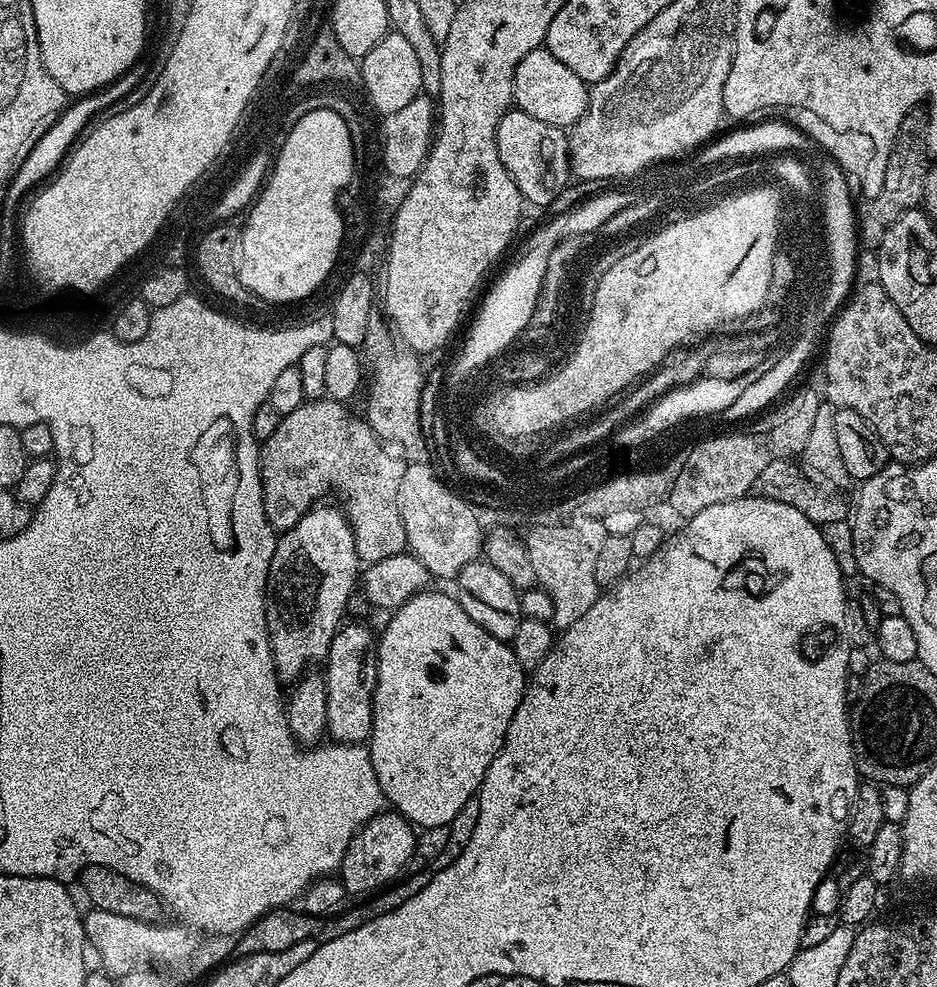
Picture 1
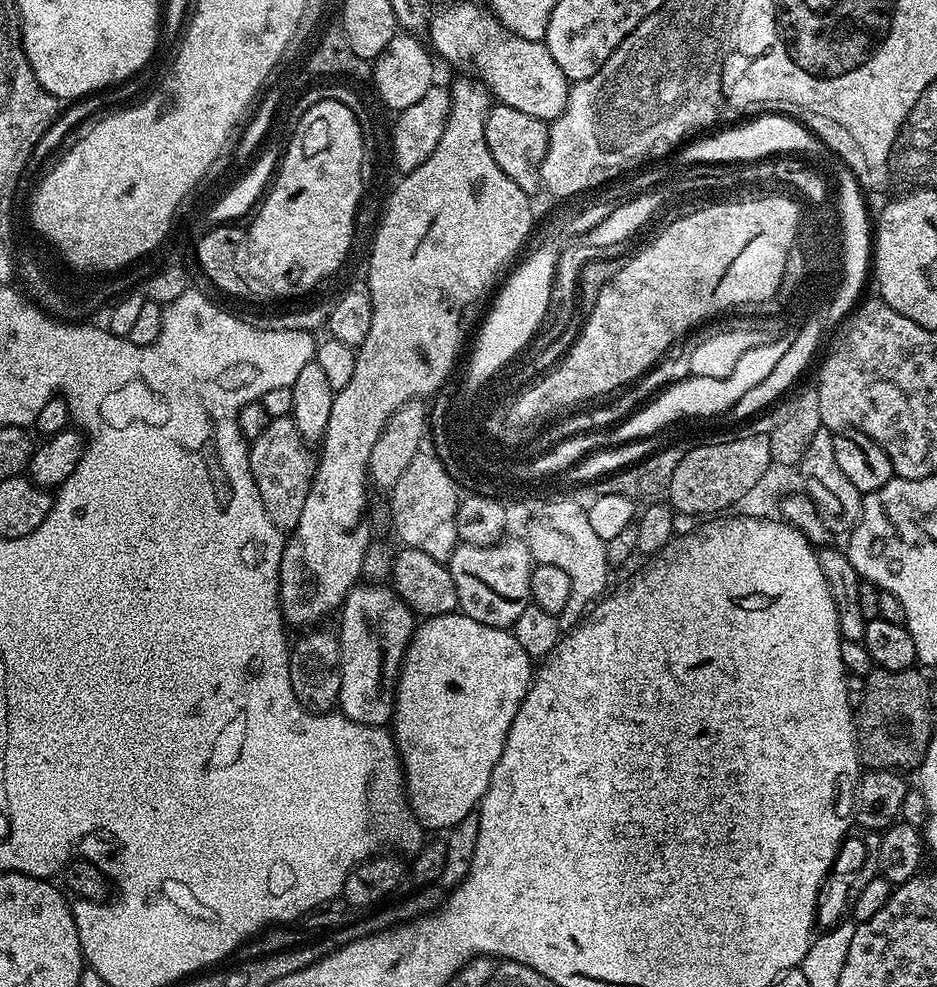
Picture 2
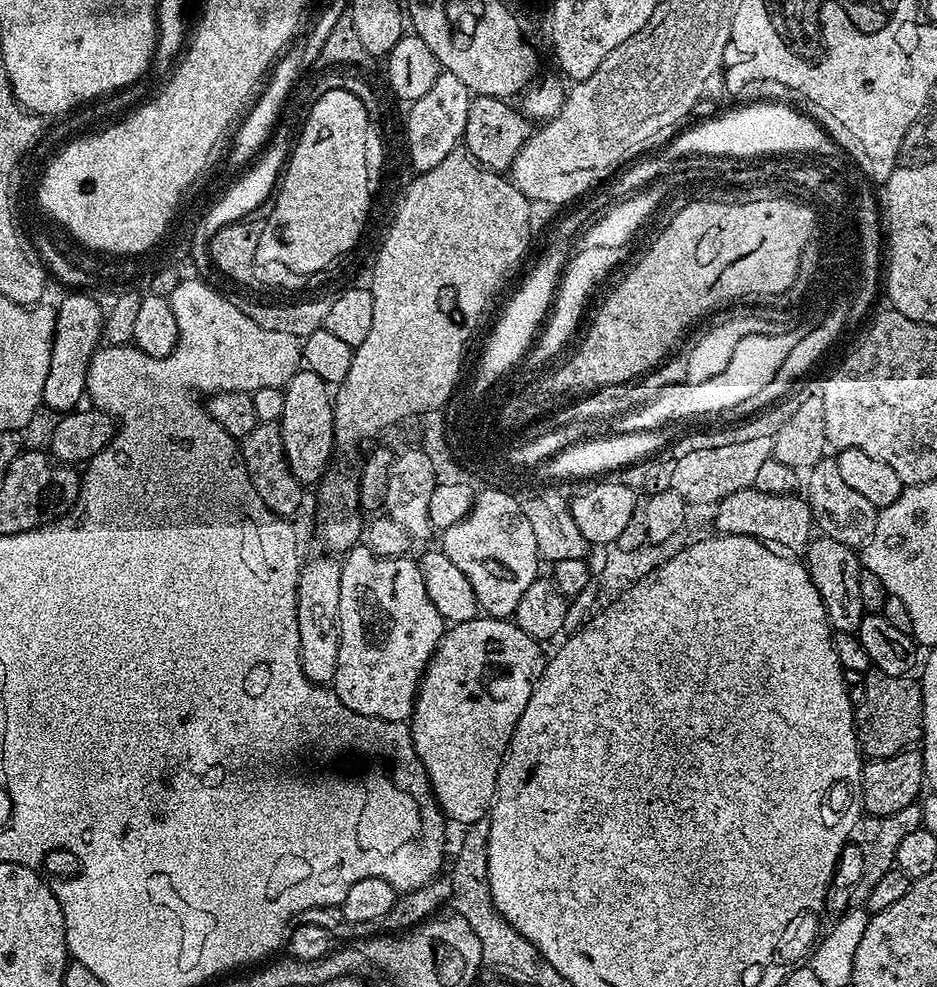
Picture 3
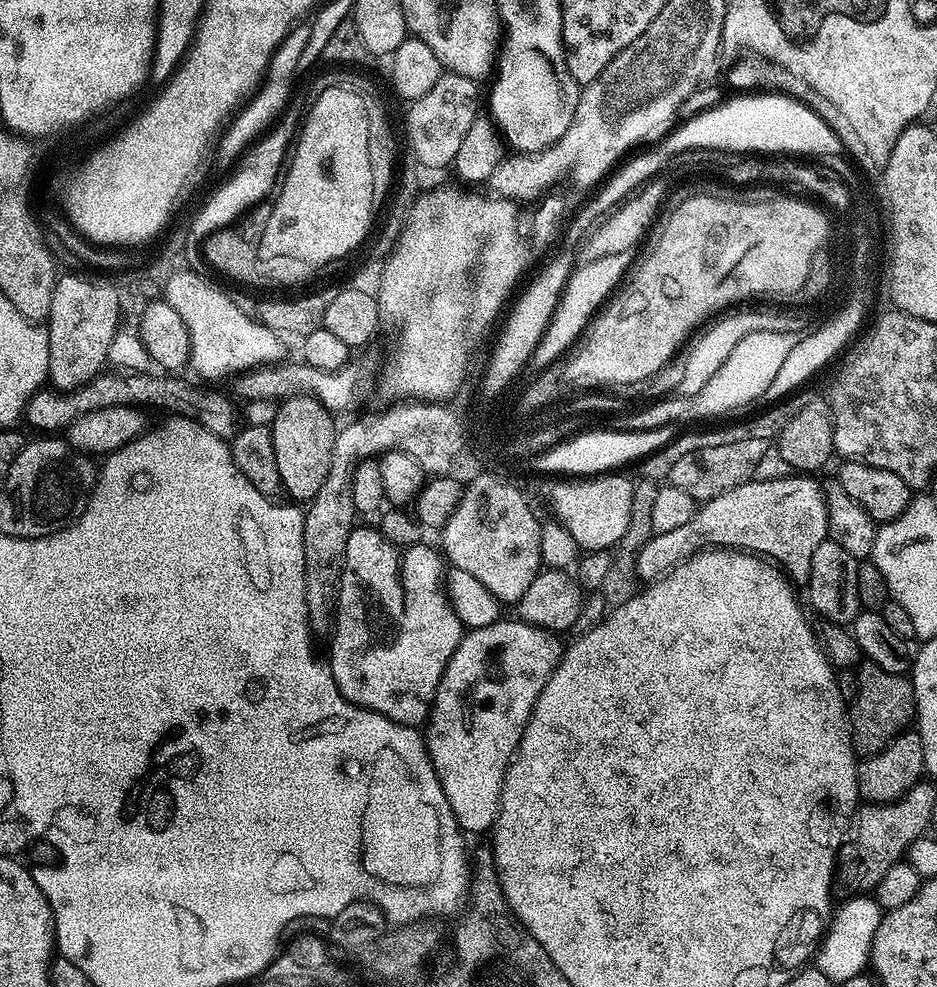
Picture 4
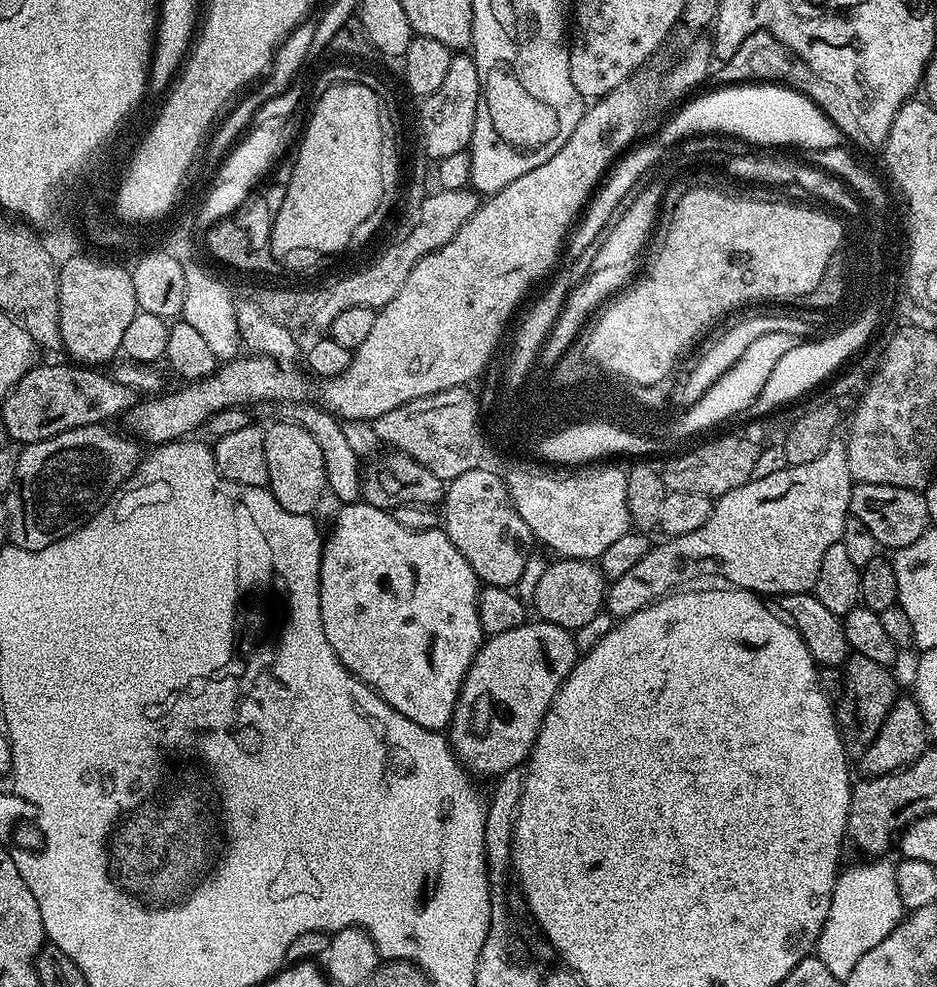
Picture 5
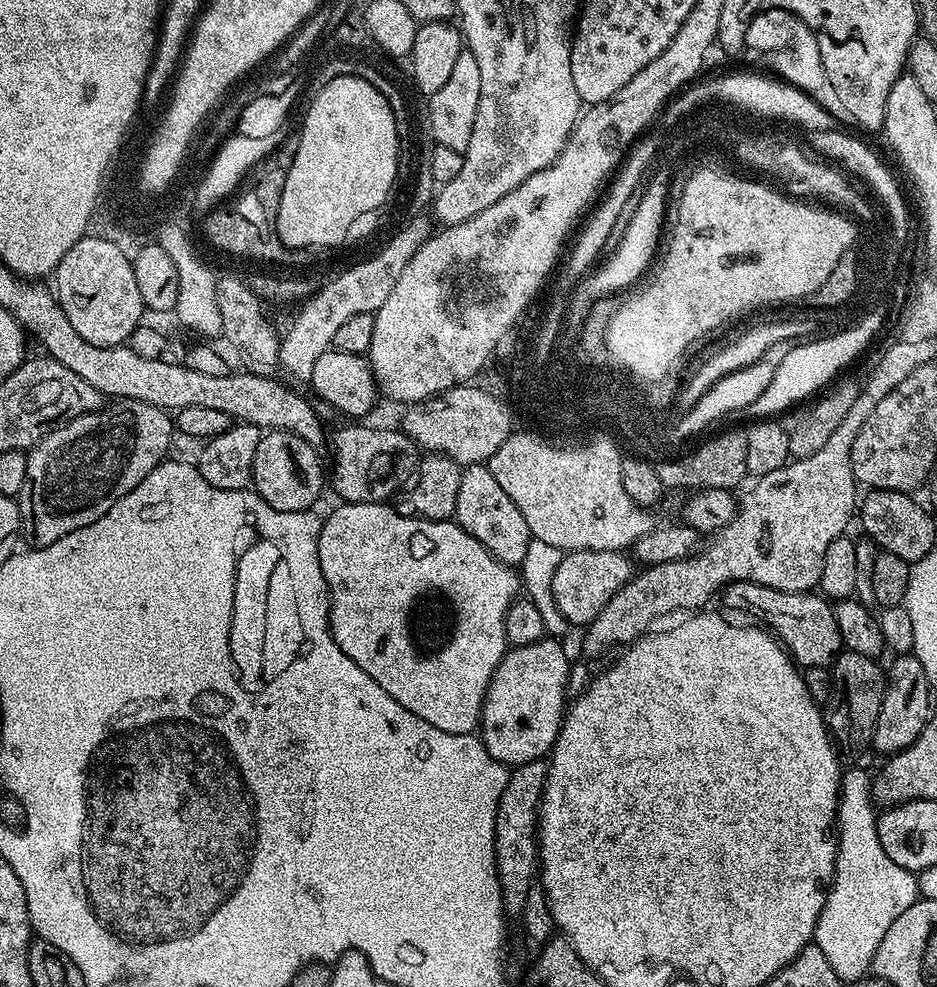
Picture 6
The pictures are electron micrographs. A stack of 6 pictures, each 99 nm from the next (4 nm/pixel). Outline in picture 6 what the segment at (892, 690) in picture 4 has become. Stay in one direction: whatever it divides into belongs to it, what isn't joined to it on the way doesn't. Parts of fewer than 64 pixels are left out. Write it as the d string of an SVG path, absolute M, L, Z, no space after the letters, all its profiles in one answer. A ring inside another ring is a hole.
M844 650L831 665L832 699L826 708L826 723L835 747L845 757L869 751L886 683L885 669L876 664L873 657Z

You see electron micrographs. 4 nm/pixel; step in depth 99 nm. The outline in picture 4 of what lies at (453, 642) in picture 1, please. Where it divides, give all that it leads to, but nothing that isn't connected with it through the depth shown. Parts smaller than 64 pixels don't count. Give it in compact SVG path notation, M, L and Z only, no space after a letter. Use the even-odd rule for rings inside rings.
M501 618L490 626L465 631L442 674L436 701L432 704L432 715L426 721L426 743L434 770L450 802L450 810L454 810L465 833L487 833L496 823L508 765L520 747L520 739L546 682L564 657L565 645L560 644L560 640L557 633L526 624L519 618Z

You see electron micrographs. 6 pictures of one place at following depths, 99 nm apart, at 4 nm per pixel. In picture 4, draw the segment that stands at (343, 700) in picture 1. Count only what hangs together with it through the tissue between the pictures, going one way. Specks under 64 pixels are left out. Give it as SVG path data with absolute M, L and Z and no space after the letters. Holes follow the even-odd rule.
M353 527L350 538L346 542L344 569L340 575L340 589L336 592L334 627L330 632L330 635L332 635L332 660L330 659L330 667L334 674L334 682L338 686L340 693L352 704L358 705L359 708L369 708L394 722L419 729L427 721L428 717L432 715L432 704L436 701L436 691L442 682L442 674L446 670L446 666L450 662L450 658L456 648L460 645L460 639L463 638L466 631L446 591L446 560L437 549L436 553L434 549L427 548L427 543L409 544L399 548L397 545L390 543L375 527L360 527Z

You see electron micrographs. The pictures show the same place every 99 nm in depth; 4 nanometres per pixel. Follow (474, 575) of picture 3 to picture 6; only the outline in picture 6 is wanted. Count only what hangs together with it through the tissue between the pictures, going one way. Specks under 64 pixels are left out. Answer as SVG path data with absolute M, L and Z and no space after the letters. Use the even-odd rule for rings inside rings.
M487 463L470 464L461 471L454 520L462 530L466 530L466 534L478 538L478 542L482 542L482 546L486 546L486 550L490 550L490 554L494 554L501 564L519 566L522 558L526 558L526 546L530 546L533 540L526 518L522 518L518 506L510 502L510 494L498 486Z

